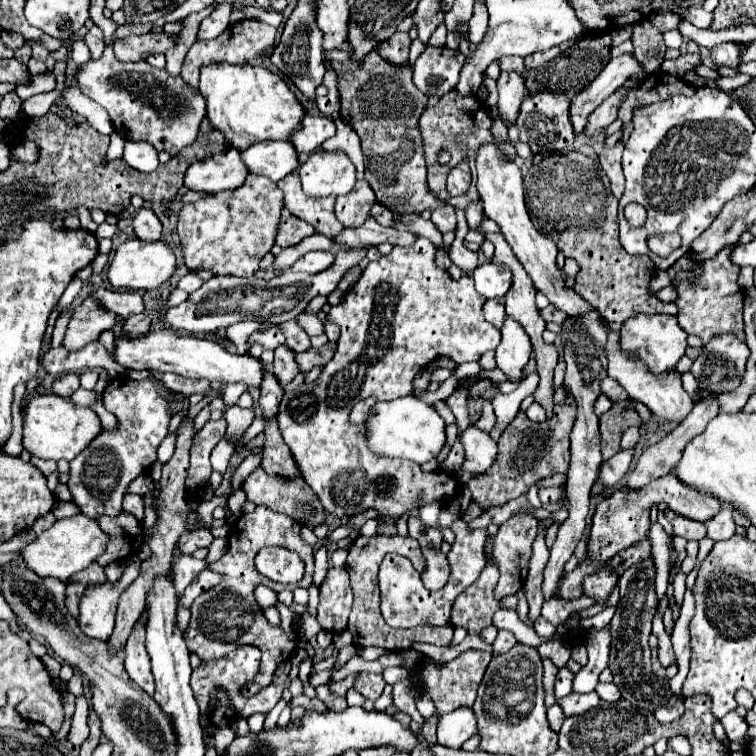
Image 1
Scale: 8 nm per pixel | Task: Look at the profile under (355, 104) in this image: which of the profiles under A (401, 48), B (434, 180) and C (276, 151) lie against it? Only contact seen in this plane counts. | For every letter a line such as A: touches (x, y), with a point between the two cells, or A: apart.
A: touches (389, 61)
B: touches (422, 137)
C: apart

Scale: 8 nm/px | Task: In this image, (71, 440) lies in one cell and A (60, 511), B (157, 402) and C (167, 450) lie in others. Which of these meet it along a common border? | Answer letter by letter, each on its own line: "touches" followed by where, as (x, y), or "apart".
A: apart
B: touches (87, 444)
C: apart

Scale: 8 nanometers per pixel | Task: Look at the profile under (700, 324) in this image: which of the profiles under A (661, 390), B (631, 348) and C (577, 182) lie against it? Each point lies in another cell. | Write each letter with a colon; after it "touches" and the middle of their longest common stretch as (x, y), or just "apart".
A: apart
B: touches (679, 326)
C: touches (678, 309)

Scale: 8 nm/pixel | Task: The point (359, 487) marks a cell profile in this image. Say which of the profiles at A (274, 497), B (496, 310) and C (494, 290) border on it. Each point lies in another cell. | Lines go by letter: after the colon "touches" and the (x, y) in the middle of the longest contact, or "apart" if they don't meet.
A: touches (315, 494)
B: touches (486, 319)
C: touches (476, 288)

